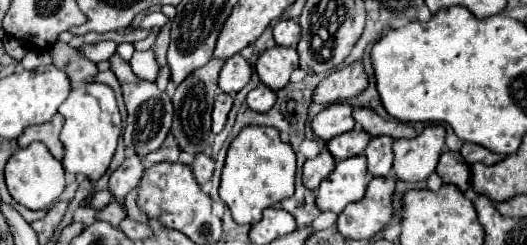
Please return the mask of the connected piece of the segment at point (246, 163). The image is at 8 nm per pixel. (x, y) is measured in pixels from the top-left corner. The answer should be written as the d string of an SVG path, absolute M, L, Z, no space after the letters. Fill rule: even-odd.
M247 126L231 142L221 170L219 198L229 206L231 216L239 224L257 224L261 212L279 204L293 194L295 182L295 152L289 144L279 140L275 128Z

